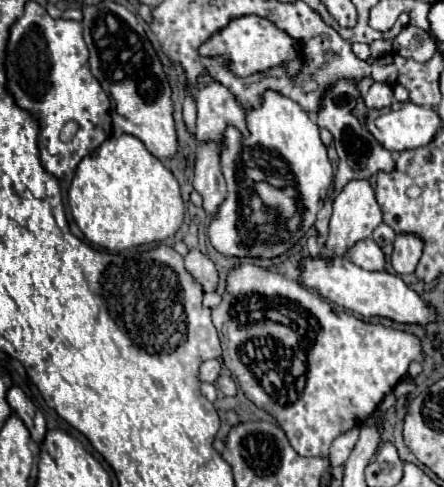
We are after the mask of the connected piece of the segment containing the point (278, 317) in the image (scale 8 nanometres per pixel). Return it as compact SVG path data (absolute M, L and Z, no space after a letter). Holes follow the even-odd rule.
M241 265L229 273L223 301L213 309L213 323L223 345L223 363L233 371L241 391L277 419L291 447L303 457L327 457L333 439L361 425L377 409L383 395L407 375L409 363L423 359L417 337L365 323L345 311L333 311L329 303L297 281L255 265ZM231 307L237 309L237 317L231 317Z

